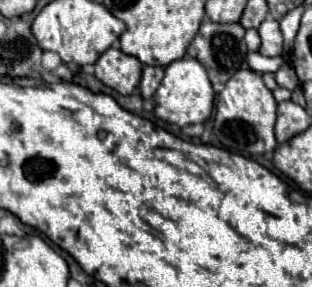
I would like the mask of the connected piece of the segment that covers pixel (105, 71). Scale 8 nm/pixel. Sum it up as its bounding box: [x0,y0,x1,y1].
[96,47,142,95]

